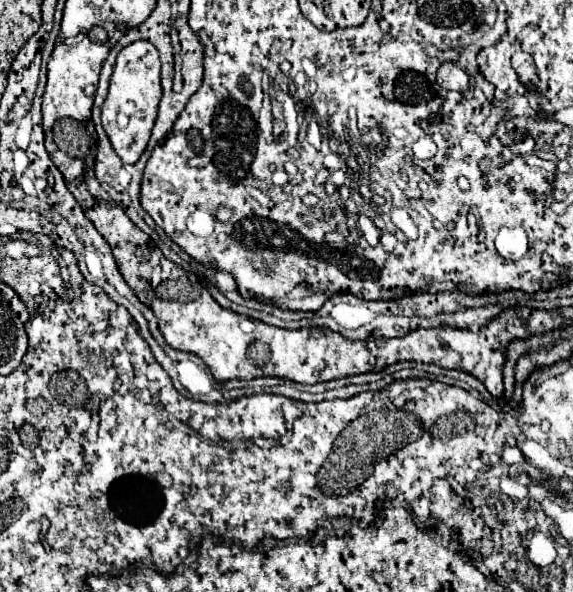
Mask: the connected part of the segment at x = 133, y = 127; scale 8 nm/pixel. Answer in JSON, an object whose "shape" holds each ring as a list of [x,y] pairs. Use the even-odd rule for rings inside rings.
{"shape":[[[147,40],[129,44],[117,56],[117,62],[115,62],[115,68],[111,74],[111,82],[109,82],[109,94],[105,98],[103,112],[101,112],[101,122],[103,122],[103,128],[109,136],[115,152],[119,154],[119,158],[125,164],[135,164],[149,144],[151,130],[153,130],[153,124],[157,118],[157,106],[161,100],[160,73],[159,52]]]}

